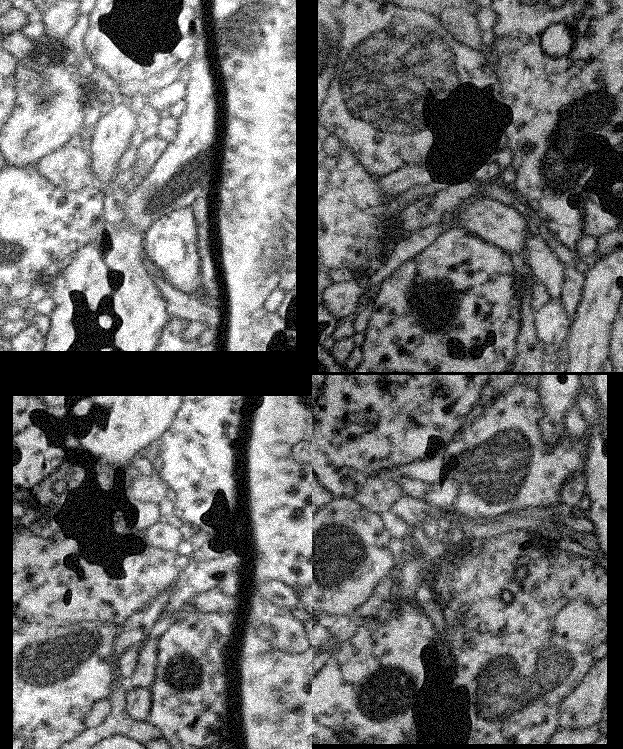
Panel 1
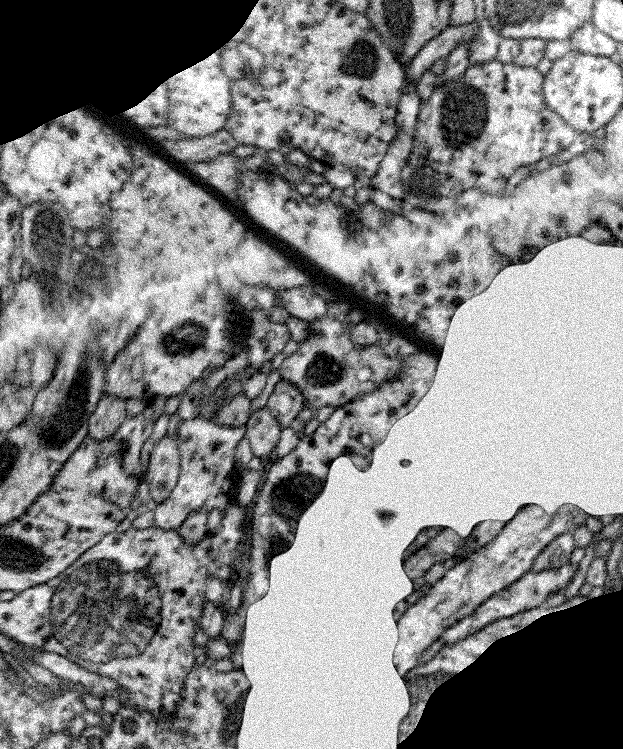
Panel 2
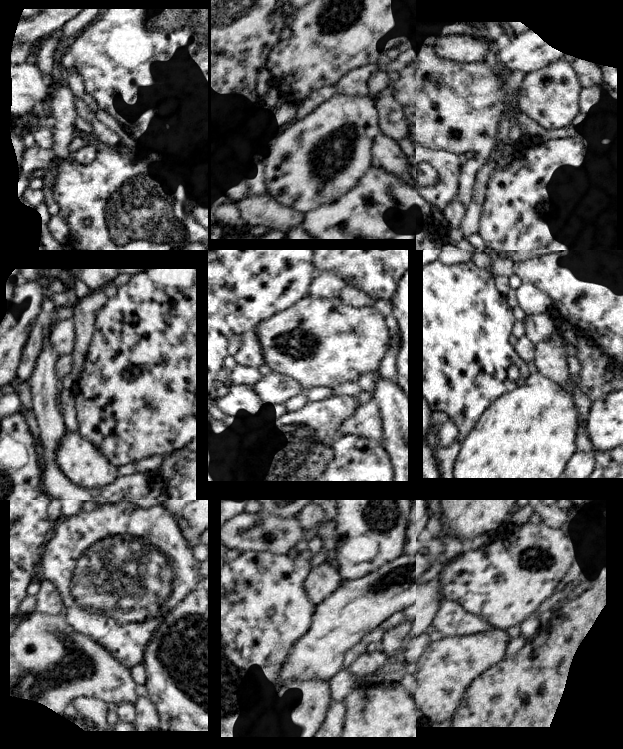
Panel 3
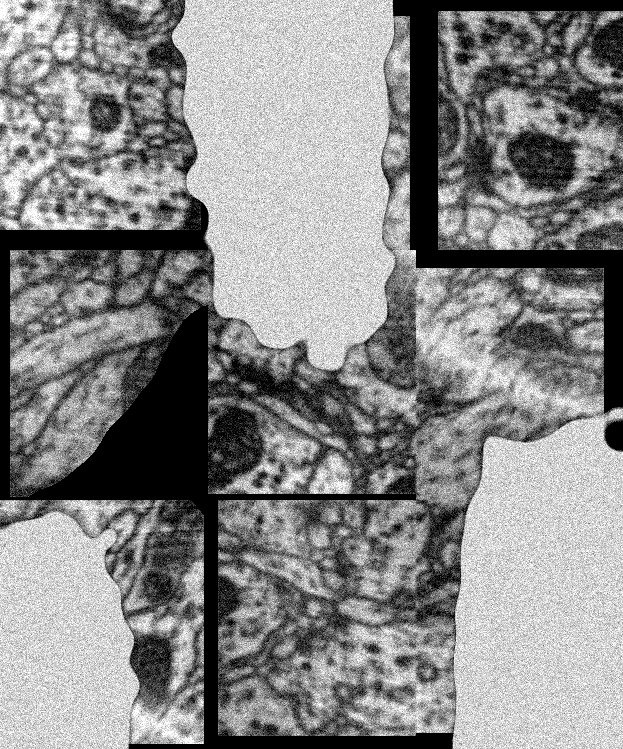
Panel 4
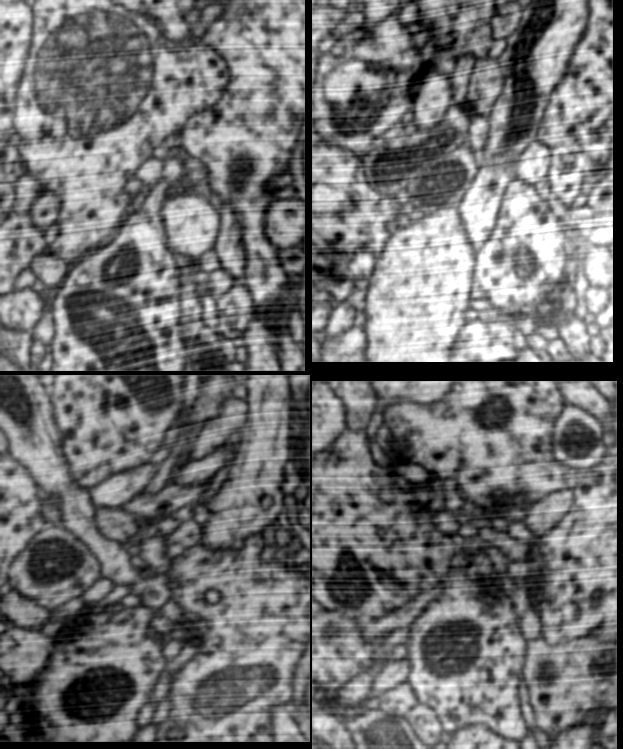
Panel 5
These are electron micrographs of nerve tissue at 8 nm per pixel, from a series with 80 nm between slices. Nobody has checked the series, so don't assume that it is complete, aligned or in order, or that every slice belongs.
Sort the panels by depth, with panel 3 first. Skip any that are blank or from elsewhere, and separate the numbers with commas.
3, 1, 4, 2, 5

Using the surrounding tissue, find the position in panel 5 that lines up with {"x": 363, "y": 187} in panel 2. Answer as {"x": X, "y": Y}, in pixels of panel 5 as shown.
{"x": 463, "y": 536}

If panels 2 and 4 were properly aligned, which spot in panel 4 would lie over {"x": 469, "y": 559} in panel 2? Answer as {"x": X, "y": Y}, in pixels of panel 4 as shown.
{"x": 15, "y": 348}

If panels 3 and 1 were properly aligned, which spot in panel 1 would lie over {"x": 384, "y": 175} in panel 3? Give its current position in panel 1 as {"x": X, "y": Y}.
{"x": 307, "y": 577}

